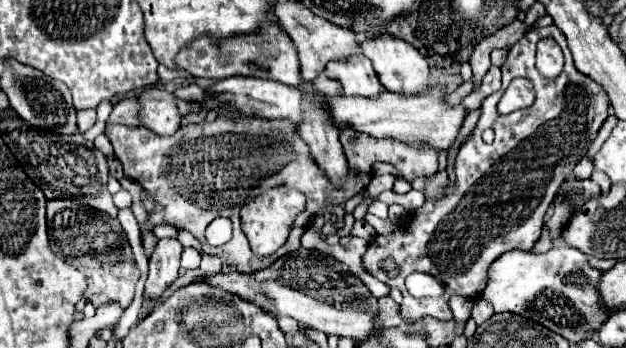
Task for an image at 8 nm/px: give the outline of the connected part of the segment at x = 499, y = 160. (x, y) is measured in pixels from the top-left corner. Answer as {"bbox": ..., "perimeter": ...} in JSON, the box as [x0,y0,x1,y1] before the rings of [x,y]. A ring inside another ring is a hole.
{"bbox":[364,26,608,320],"perimeter":[[[556,26],[530,28],[508,50],[508,58],[502,66],[502,90],[490,94],[482,102],[480,120],[458,152],[454,166],[458,186],[454,192],[444,192],[448,186],[446,172],[436,174],[424,188],[426,204],[416,212],[416,218],[408,220],[394,234],[376,236],[364,254],[364,268],[388,286],[400,288],[404,294],[404,302],[400,304],[404,320],[418,320],[422,316],[438,320],[452,318],[448,308],[450,296],[458,294],[478,298],[488,282],[488,268],[498,256],[510,250],[532,250],[540,236],[550,202],[596,138],[608,116],[608,104],[608,96],[602,88],[576,70],[566,36]],[[548,36],[554,38],[564,52],[564,70],[550,82],[544,80],[534,66],[536,44]],[[514,78],[528,78],[534,86],[536,100],[526,110],[500,116],[496,112],[496,104]],[[486,128],[496,132],[492,144],[482,140],[482,132]],[[388,258],[396,262],[396,276],[388,276],[382,268],[382,262]],[[414,270],[440,278],[446,286],[446,294],[440,298],[414,300],[414,296],[404,288],[404,278]]]}

